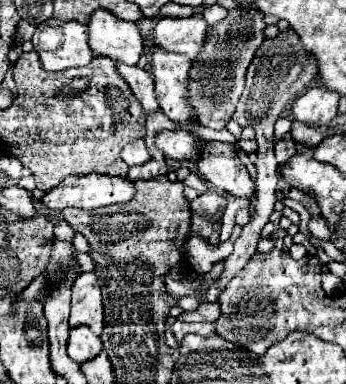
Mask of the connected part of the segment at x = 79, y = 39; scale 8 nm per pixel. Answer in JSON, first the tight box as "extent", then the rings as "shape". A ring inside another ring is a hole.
{"extent":[33,21,93,71],"shape":[[[43,21],[33,33],[33,47],[39,51],[45,71],[63,71],[69,67],[89,65],[93,51],[87,43],[87,25],[79,21]]]}

